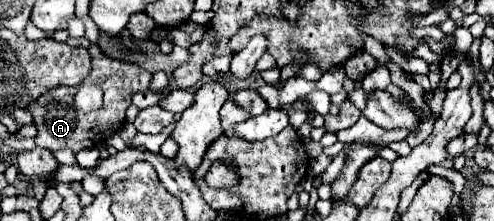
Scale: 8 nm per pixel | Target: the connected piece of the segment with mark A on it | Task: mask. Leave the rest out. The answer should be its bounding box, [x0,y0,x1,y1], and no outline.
[29,45,151,153]

